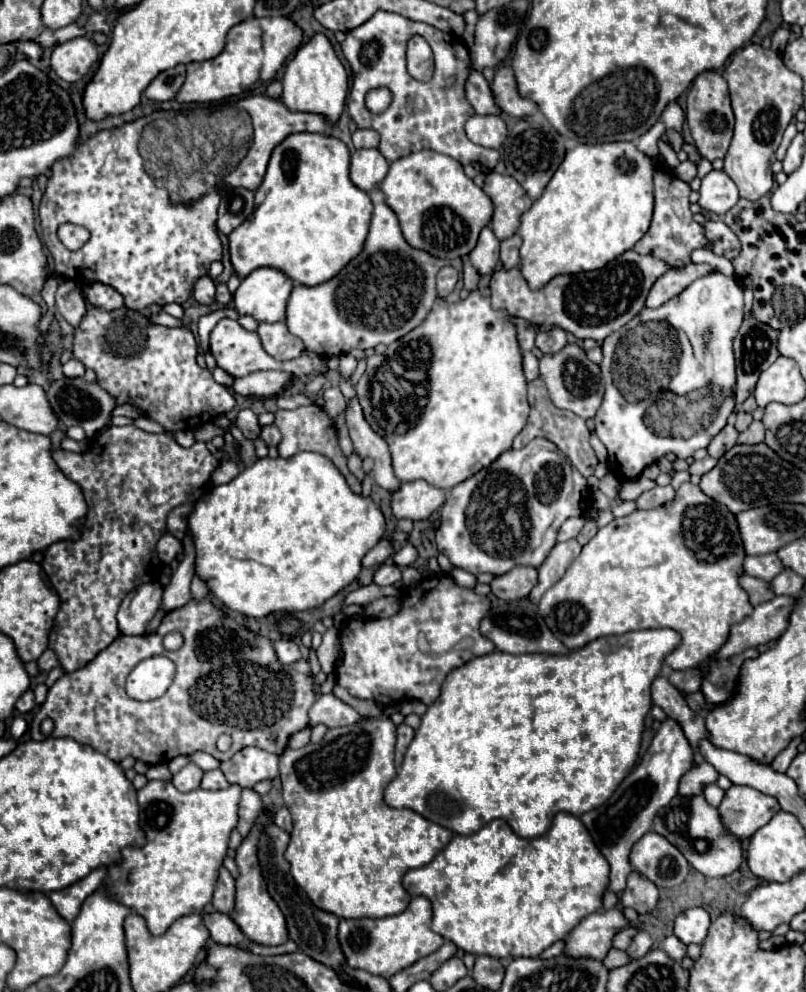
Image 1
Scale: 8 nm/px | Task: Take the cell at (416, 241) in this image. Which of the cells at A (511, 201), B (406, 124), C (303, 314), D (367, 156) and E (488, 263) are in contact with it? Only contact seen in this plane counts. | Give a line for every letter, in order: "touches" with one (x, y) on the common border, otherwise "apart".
A: touches (491, 202)
B: touches (431, 150)
C: touches (401, 230)
D: touches (385, 175)
E: touches (477, 239)

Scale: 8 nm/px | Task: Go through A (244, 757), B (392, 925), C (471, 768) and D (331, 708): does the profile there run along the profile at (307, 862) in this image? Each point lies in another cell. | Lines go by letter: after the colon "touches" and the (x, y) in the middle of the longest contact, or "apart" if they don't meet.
A: touches (278, 766)
B: touches (377, 917)
C: touches (411, 809)
D: touches (347, 725)

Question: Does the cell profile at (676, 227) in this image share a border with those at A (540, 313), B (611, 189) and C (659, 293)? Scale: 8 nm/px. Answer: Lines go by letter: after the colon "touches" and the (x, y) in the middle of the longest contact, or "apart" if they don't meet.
A: touches (651, 256)
B: touches (653, 209)
C: touches (680, 266)

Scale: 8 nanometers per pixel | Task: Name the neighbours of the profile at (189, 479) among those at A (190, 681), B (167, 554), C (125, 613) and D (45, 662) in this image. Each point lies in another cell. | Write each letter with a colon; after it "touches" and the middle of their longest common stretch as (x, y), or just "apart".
A: touches (94, 658)
B: touches (155, 549)
C: touches (124, 596)
D: touches (55, 655)

